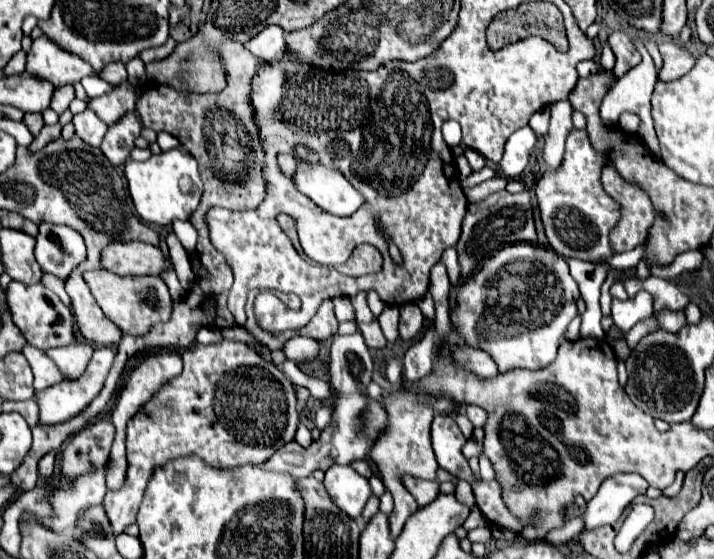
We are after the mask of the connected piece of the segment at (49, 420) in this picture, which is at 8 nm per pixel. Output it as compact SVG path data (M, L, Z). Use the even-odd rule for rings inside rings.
M97 347L85 373L79 379L61 381L61 383L55 383L53 387L47 387L45 391L35 393L35 399L39 405L39 425L45 427L45 425L65 423L65 421L73 419L73 415L79 415L81 411L85 411L85 407L89 407L89 403L99 395L101 387L105 385L105 379L107 379L111 365L113 365L113 359L115 359L115 353L111 347Z

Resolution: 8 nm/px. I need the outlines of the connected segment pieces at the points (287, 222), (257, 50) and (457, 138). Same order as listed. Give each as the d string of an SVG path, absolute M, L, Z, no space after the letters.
M281 213L277 217L277 221L278 221L278 224L281 227L281 229L283 231L285 231L285 233L287 234L289 239L291 239L291 241L293 241L293 245L295 245L295 249L297 249L297 251L299 251L299 255L301 255L301 257L303 257L303 255L305 255L305 253L303 253L303 249L301 249L301 245L299 245L299 239L297 239L297 230L295 227L295 221L293 221L293 219L291 219L291 217L289 217L289 215L283 214L283 213Z
M269 25L245 43L245 49L261 61L271 61L285 49L285 31L277 25Z
M445 121L443 123L443 137L449 147L461 145L461 127L457 121Z

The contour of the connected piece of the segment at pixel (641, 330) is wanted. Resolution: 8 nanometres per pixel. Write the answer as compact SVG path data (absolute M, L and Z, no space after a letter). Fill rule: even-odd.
M649 317L648 319L637 323L625 335L628 347L631 350L634 349L643 336L651 331L659 331L659 329L661 329L661 327L657 325L657 321L655 321L653 317Z

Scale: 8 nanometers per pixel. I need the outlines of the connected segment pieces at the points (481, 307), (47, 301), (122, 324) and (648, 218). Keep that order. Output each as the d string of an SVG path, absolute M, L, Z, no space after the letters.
M513 243L499 249L493 257L489 257L481 271L471 275L467 283L461 285L457 295L457 307L451 313L451 321L459 337L465 339L473 349L487 351L497 367L499 373L505 373L515 367L523 369L541 369L549 365L555 355L557 347L563 339L563 333L571 319L579 315L577 299L581 297L575 279L569 273L569 267L561 255L551 249L533 243Z
M11 281L5 295L7 295L13 323L21 329L27 343L31 343L41 351L47 351L49 347L63 347L73 343L73 313L69 311L69 307L61 303L61 299L53 291L49 291L41 283L25 285L25 283Z
M105 269L85 271L85 283L89 285L95 301L101 309L105 309L105 315L113 319L123 333L129 335L145 335L153 321L167 321L173 311L173 301L169 297L167 285L157 275L143 275L143 277L121 277L115 273L109 273Z
M605 167L601 173L601 185L609 197L621 203L621 219L611 233L613 253L631 251L637 245L643 245L647 239L647 229L655 219L649 197L639 187L625 183L613 167Z

